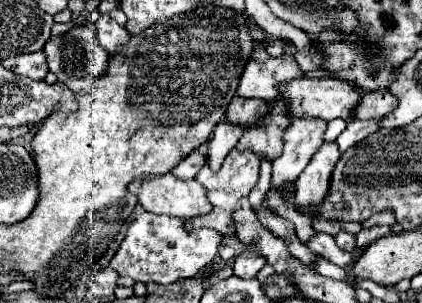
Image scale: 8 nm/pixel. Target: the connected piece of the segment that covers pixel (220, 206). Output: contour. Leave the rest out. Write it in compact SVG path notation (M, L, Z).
M233 149L219 171L213 171L209 167L209 163L205 163L201 167L201 171L197 173L197 181L209 191L209 201L213 203L213 211L209 215L203 215L203 217L195 217L195 219L189 219L187 221L187 227L213 227L213 229L219 229L223 235L233 235L233 209L239 201L239 197L245 197L249 195L249 191L257 185L259 181L259 159L253 151L245 149L245 151L239 151L239 149Z

